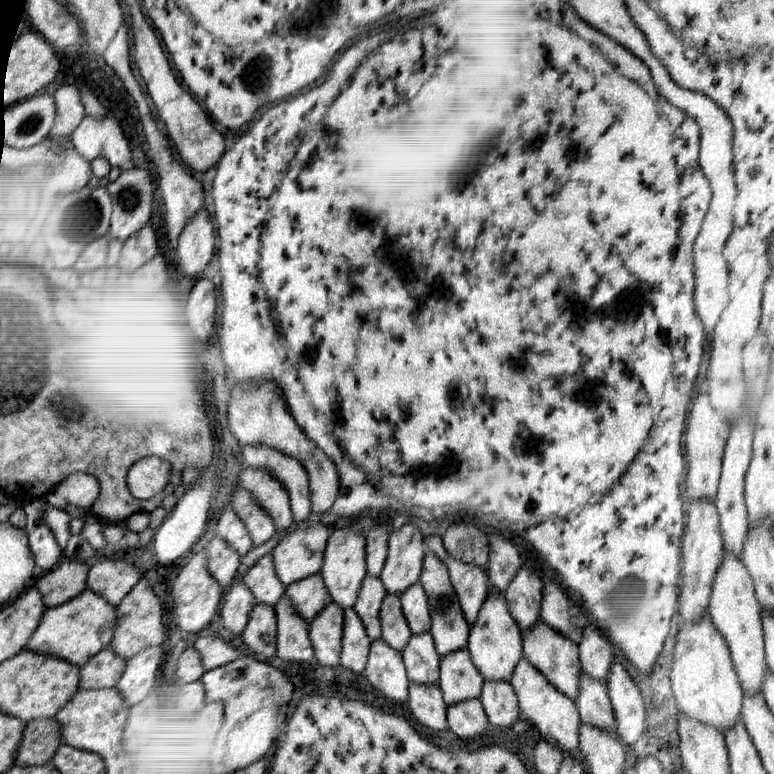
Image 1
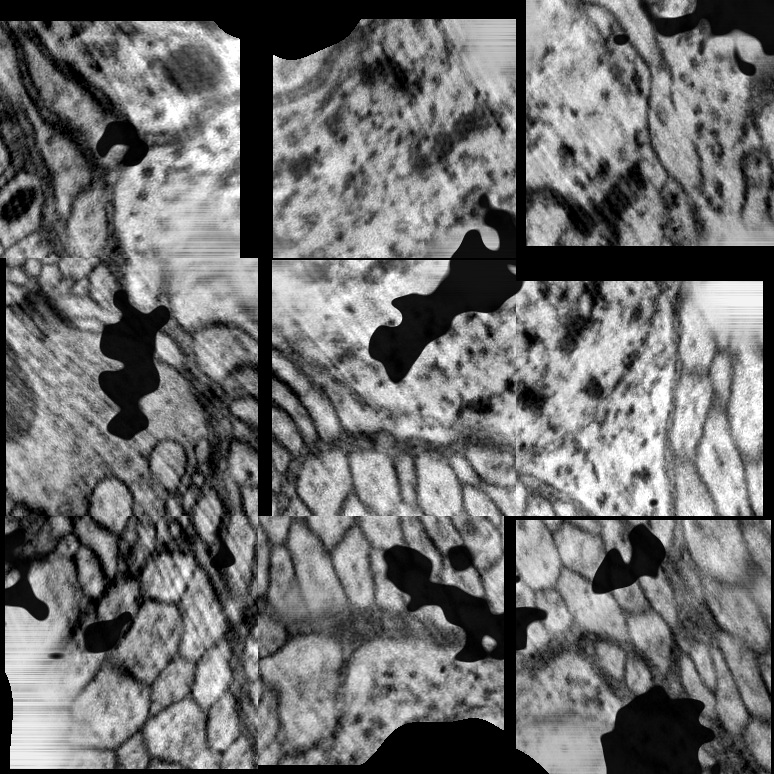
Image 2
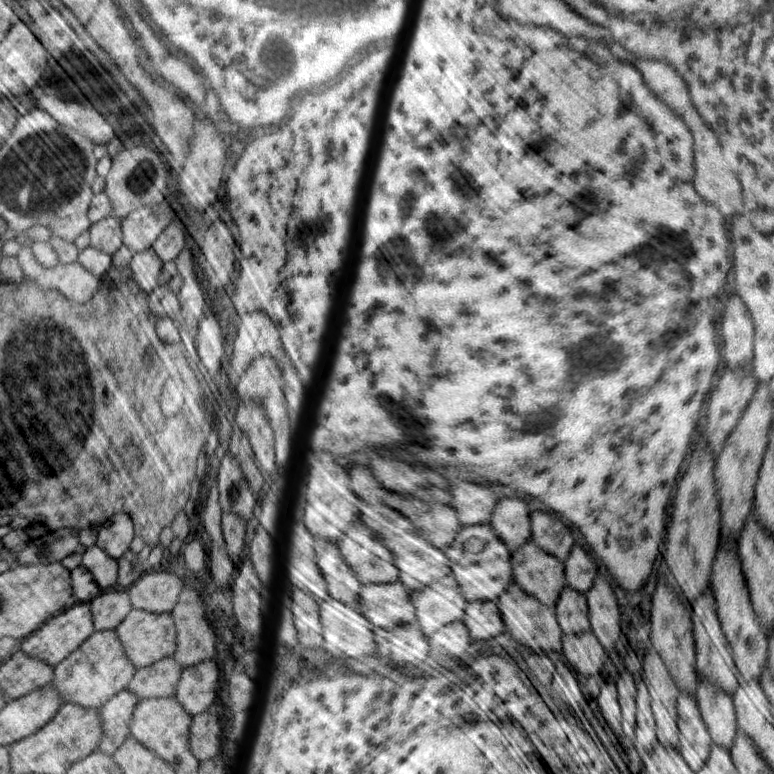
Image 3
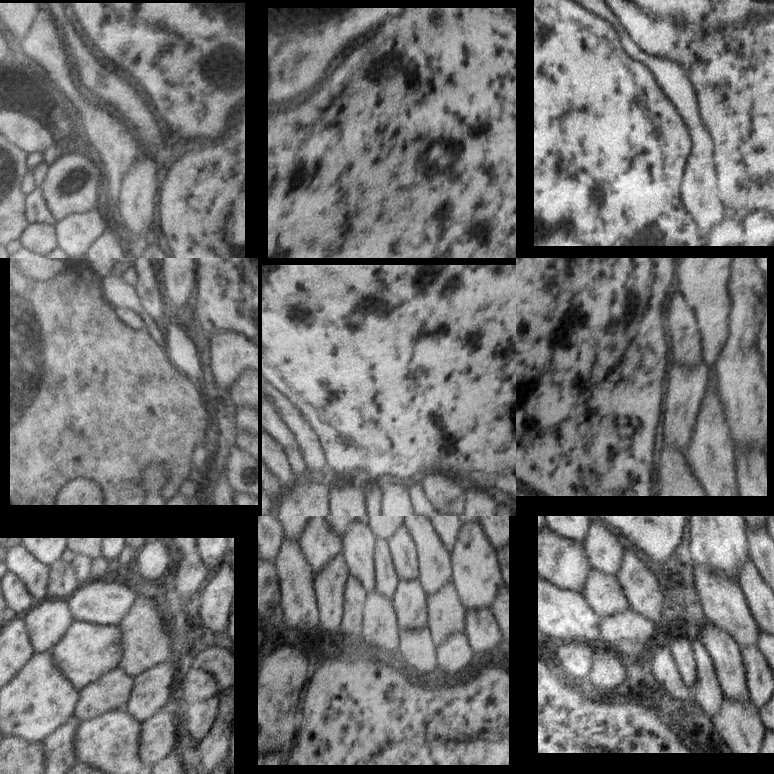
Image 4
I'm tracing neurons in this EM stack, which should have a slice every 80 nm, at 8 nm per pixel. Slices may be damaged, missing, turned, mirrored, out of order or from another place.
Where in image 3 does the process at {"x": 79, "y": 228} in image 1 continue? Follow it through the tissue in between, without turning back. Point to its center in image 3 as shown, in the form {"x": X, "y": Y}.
{"x": 44, "y": 175}

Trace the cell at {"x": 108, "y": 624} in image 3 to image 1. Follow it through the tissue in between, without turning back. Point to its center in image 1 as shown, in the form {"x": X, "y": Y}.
{"x": 64, "y": 584}

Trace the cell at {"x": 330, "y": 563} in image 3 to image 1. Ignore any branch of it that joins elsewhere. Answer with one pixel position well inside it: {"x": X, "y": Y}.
{"x": 395, "y": 631}

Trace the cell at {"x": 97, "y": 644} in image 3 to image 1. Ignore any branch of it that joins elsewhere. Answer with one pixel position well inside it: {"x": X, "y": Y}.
{"x": 32, "y": 686}

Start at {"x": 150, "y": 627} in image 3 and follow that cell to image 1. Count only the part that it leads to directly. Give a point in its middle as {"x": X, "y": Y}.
{"x": 78, "y": 632}

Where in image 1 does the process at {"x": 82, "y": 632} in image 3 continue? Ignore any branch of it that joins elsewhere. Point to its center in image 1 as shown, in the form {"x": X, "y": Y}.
{"x": 1, "y": 638}

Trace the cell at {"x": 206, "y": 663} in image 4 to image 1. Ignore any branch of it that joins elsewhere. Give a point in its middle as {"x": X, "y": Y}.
{"x": 218, "y": 654}

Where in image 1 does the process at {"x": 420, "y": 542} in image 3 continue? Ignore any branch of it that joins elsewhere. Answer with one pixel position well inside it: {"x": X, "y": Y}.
{"x": 450, "y": 629}

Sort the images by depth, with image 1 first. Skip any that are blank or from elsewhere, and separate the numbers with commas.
1, 2, 4, 3

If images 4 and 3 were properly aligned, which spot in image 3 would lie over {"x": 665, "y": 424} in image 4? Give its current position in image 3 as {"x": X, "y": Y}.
{"x": 702, "y": 447}

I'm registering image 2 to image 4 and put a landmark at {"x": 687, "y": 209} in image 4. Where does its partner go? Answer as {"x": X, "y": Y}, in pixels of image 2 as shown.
{"x": 659, "y": 151}

